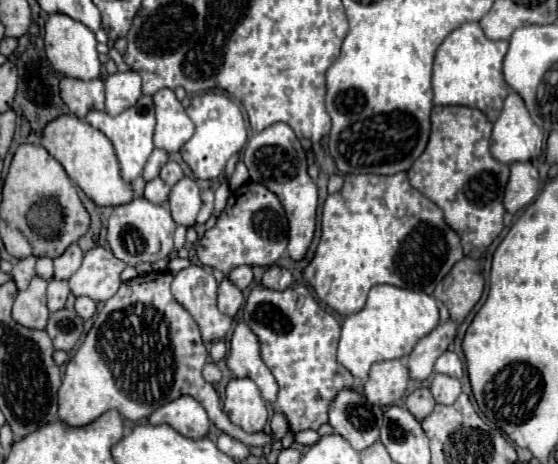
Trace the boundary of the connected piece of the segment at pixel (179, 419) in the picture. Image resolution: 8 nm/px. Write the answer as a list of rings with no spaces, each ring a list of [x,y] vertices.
[[[180,396],[176,400],[160,406],[148,418],[148,422],[152,426],[158,426],[158,424],[166,422],[176,432],[180,432],[182,436],[188,436],[192,440],[204,438],[208,434],[208,428],[210,428],[206,410],[192,396]]]

